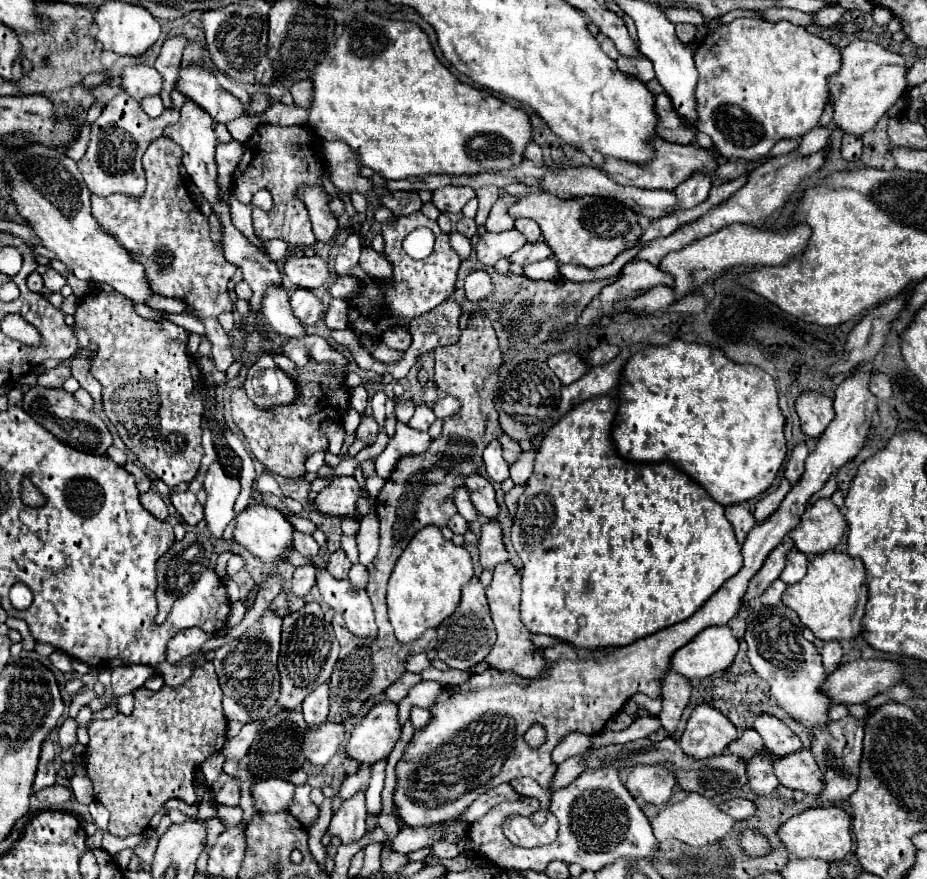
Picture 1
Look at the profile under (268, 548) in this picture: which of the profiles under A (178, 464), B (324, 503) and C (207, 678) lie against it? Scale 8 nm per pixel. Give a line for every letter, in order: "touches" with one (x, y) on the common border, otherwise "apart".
A: apart
B: apart
C: apart

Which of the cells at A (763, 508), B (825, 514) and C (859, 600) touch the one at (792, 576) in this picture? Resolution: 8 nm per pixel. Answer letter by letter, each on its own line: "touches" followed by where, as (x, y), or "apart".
A: apart
B: touches (802, 552)
C: touches (803, 576)

